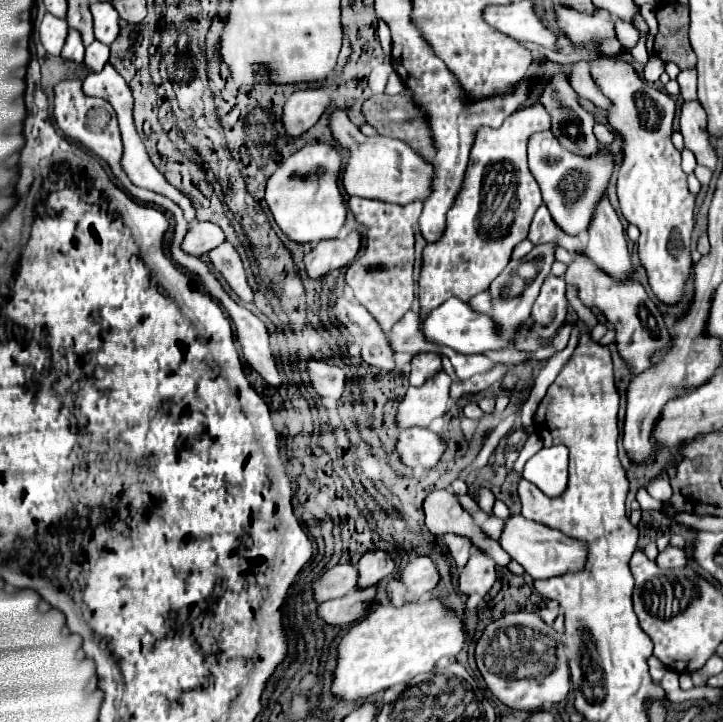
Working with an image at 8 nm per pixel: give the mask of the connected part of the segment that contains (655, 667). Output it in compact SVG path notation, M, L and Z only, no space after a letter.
M651 657L651 659L649 659L649 667L651 667L651 679L653 679L655 683L659 683L661 677L667 673L665 665L663 665L657 657Z

